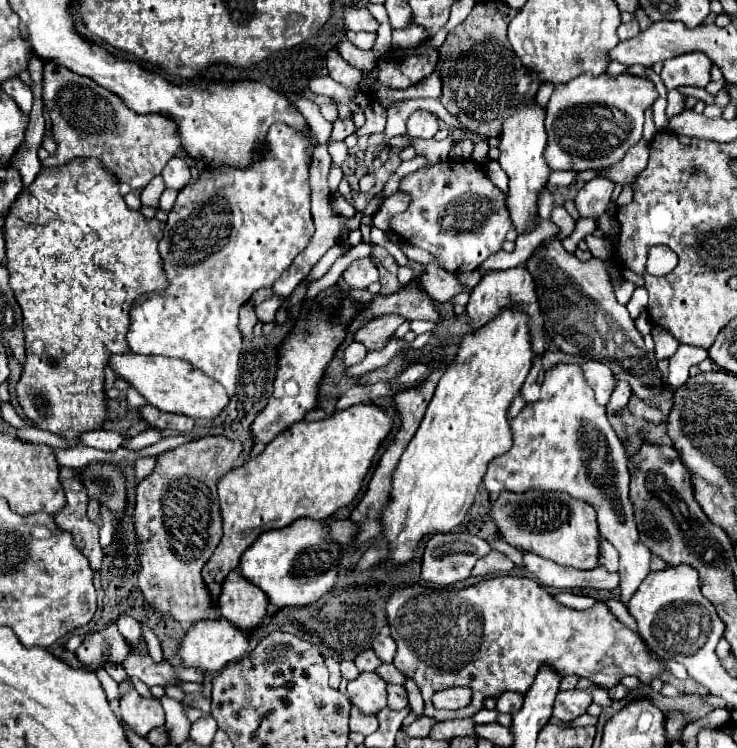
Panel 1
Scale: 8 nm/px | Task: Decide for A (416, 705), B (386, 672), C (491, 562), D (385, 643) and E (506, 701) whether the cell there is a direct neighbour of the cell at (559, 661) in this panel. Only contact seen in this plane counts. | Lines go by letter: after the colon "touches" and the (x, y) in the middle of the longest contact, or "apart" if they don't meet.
A: touches (420, 692)
B: touches (398, 670)
C: touches (492, 575)
D: touches (396, 648)
E: touches (510, 690)

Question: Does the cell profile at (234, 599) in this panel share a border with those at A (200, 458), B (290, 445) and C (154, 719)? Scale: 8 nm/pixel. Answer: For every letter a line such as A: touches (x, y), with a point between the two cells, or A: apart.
A: touches (217, 609)
B: touches (222, 582)
C: apart

